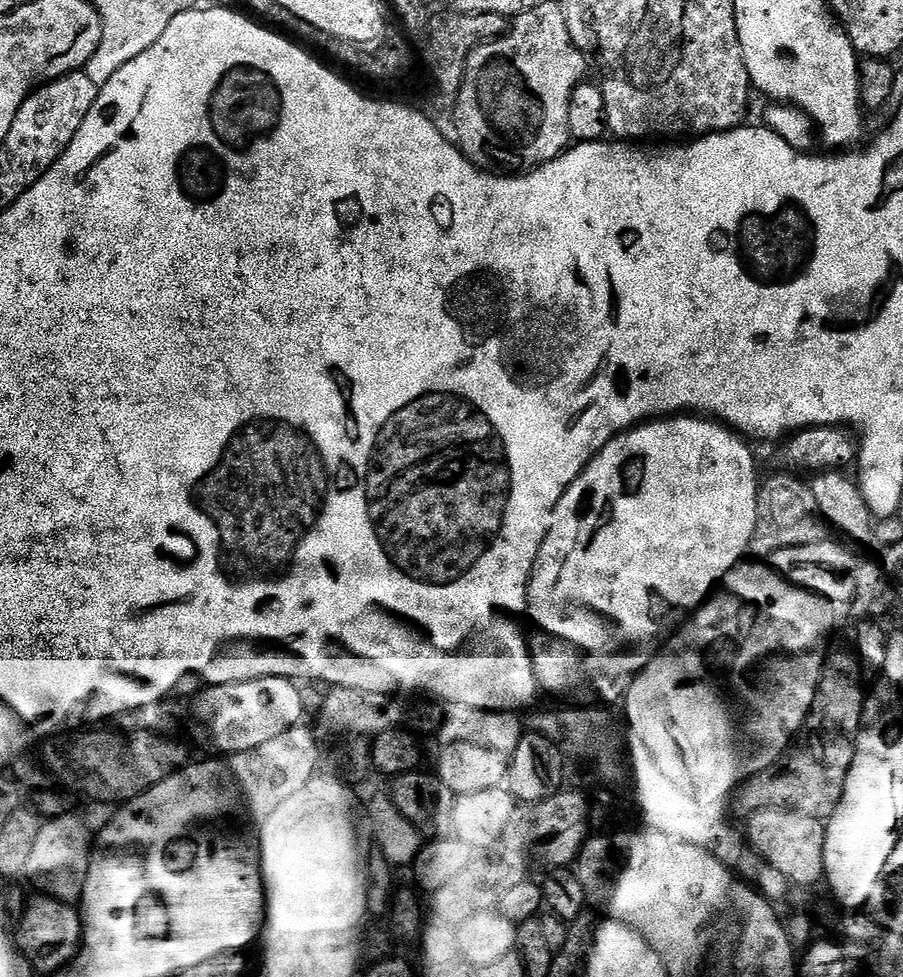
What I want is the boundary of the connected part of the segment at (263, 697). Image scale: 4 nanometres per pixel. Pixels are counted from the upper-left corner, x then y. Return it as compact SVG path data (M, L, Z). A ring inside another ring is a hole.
M267 676L233 684L213 684L196 700L196 716L220 754L235 754L263 746L278 734L297 727L304 716L304 696L287 676Z

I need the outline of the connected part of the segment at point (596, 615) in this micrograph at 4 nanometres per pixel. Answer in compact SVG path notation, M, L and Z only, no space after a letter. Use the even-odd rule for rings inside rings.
M677 414L618 433L614 439L606 442L606 446L602 446L600 453L584 467L582 474L578 474L576 481L569 486L566 494L562 494L558 506L552 511L552 525L542 542L528 587L527 615L532 616L533 622L552 639L544 657L538 660L538 678L543 685L545 683L554 692L584 692L587 688L593 688L604 700L623 701L627 697L628 687L656 655L661 641L673 630L679 629L713 595L714 589L729 570L747 557L744 555L752 548L758 522L758 498L762 483L762 476L756 473L756 456L747 443L751 444L741 433L715 419L700 414Z

